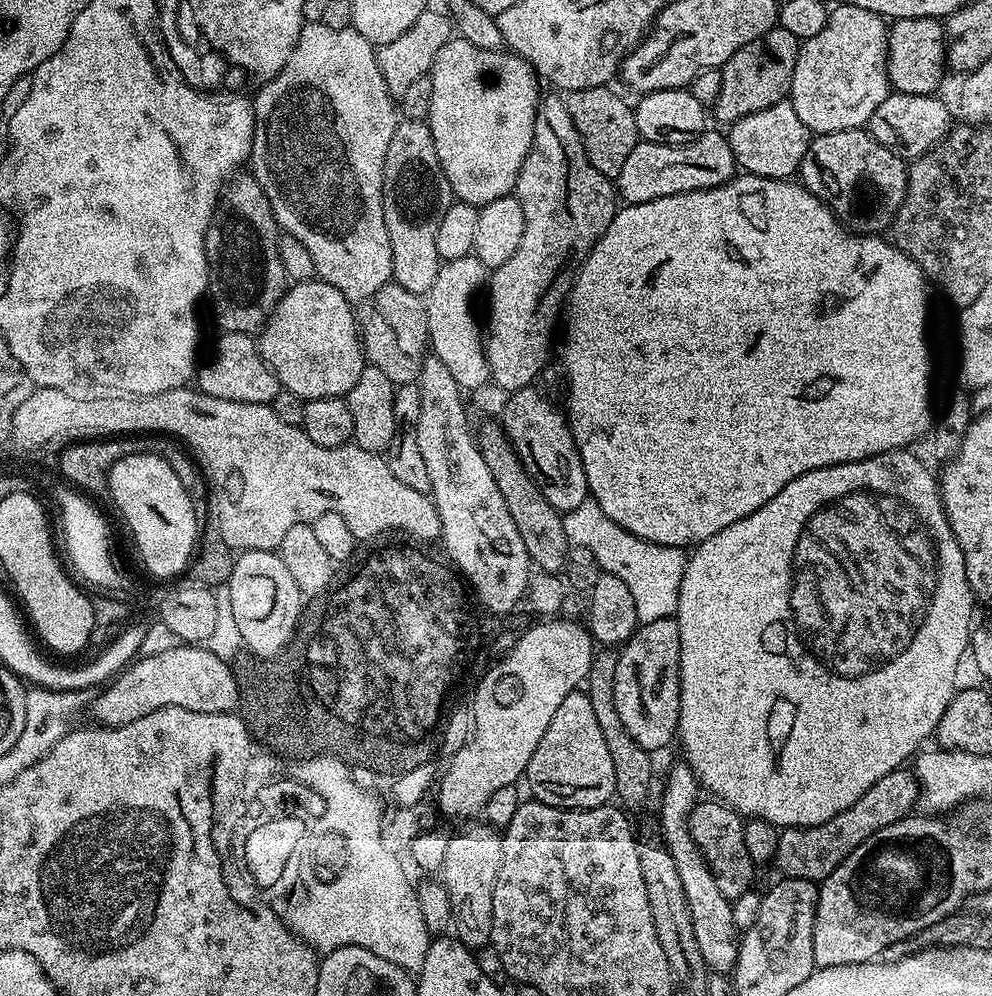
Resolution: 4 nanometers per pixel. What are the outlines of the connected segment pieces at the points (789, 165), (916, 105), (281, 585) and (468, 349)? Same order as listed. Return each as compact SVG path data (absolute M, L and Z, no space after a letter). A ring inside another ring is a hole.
M791 99L766 106L766 110L758 110L758 114L746 114L746 118L730 125L726 135L737 169L749 176L775 180L787 180L799 173L810 139L808 127L802 122L802 118L798 118L798 110L794 110Z
M889 91L887 98L870 114L866 130L882 146L897 152L905 161L911 162L918 156L925 156L935 144L939 144L954 127L952 112L939 100L939 95L923 96Z
M276 552L239 553L226 587L230 590L230 610L234 610L234 622L247 651L253 656L276 656L292 643L302 607L301 594Z
M474 255L441 263L438 278L426 294L428 310L428 342L431 355L436 356L454 374L461 389L473 390L489 383L488 359L484 353L482 320L476 317L476 295L486 284L486 270Z

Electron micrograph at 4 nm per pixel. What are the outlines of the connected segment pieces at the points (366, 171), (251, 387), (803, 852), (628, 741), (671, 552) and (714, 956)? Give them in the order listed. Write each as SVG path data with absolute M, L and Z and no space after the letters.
M305 24L298 34L298 42L286 58L286 66L270 82L259 85L254 96L256 109L256 129L250 157L250 172L255 176L258 186L270 198L270 210L274 210L277 225L287 235L298 238L306 250L310 250L310 258L314 258L316 276L325 280L334 290L338 290L349 302L362 302L374 294L384 284L392 280L392 255L390 254L390 234L386 230L386 218L382 198L384 197L384 167L386 166L386 149L390 146L390 138L394 138L394 130L398 123L398 104L392 92L386 86L386 78L382 78L382 70L376 61L377 49L362 34L351 27L346 30L330 30L325 24Z
M221 331L219 335L208 364L201 363L195 373L195 387L214 398L226 398L230 402L271 404L282 390L282 385L267 362L260 357L259 343L246 332Z
M907 767L894 769L890 774L886 774L886 778L878 778L878 782L874 782L874 786L870 786L870 790L866 790L866 794L862 794L862 798L858 798L854 806L830 818L830 822L822 822L809 828L783 829L774 857L774 864L780 867L779 875L789 880L822 882L830 874L834 874L840 863L850 858L850 854L854 854L854 850L858 850L858 846L862 846L866 838L878 834L878 830L894 822L903 820L905 816L913 815L915 808L912 807L919 804L920 781L916 779L915 771Z
M600 650L593 655L592 665L588 671L586 691L590 698L590 706L594 709L594 718L598 718L598 727L602 730L602 738L610 750L610 758L614 761L614 778L616 779L616 796L625 809L640 808L648 800L652 792L652 758L653 753L638 744L630 736L614 704L614 678L617 653L612 650Z
M591 498L583 500L572 511L563 513L563 517L564 528L580 528L580 536L584 536L584 540L588 540L587 550L596 560L596 567L599 568L599 571L614 574L618 578L622 578L622 582L626 582L626 587L629 588L630 595L634 598L634 610L638 610L640 624L675 617L678 606L678 590L682 586L682 574L686 563L685 549L646 542L642 538L622 530L622 526L618 526L618 522L614 522L610 518L606 518L606 514L602 514L598 502Z
M677 762L668 772L668 781L664 784L664 793L660 796L660 832L663 847L673 856L674 864L678 868L678 875L682 878L682 887L686 892L686 899L693 918L695 939L704 959L704 965L713 973L731 973L736 967L740 938L742 932L736 928L734 922L733 901L718 890L718 882L714 882L714 874L694 838L688 833L688 815L694 810L702 796L700 782L692 768L683 762Z

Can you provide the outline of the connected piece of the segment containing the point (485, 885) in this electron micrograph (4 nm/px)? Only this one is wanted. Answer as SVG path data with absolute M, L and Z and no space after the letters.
M495 827L472 828L469 832L460 832L451 837L446 851L445 861L438 873L444 879L444 888L448 891L448 904L452 907L452 916L456 919L455 939L462 941L467 948L479 950L492 943L492 923L494 922L494 882L498 882L498 866L502 866L503 835Z

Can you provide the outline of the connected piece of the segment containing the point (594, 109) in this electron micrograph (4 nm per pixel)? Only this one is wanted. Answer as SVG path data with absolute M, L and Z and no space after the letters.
M612 86L583 88L569 92L566 96L570 118L574 118L574 126L582 138L586 158L590 158L590 166L609 178L615 178L618 170L622 170L630 150L634 150L640 140L633 105L627 104L614 89Z

